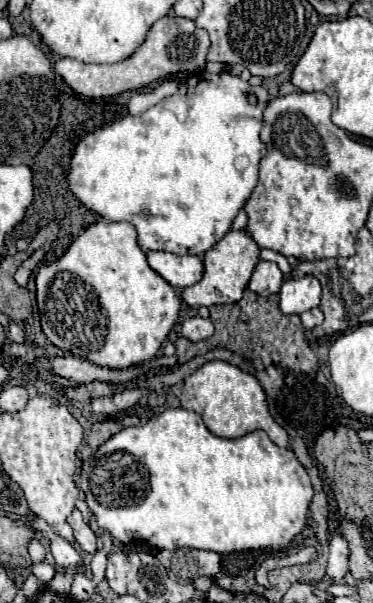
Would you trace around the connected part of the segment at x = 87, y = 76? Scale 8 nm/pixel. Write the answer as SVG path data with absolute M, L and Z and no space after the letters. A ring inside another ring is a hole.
M162 17L150 27L146 41L128 59L112 63L112 65L88 65L88 63L80 63L74 59L58 59L54 63L54 73L58 73L66 81L66 85L78 95L112 97L124 91L140 89L170 73L202 71L206 63L208 45L210 45L208 33L204 33L204 29L198 29L194 21L184 19L184 17Z

